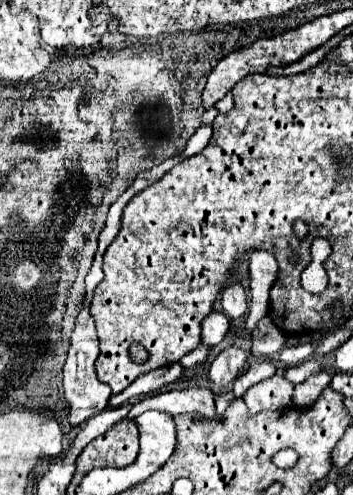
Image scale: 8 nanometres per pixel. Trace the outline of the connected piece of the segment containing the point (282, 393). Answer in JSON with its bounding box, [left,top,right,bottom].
[243,375,295,415]

